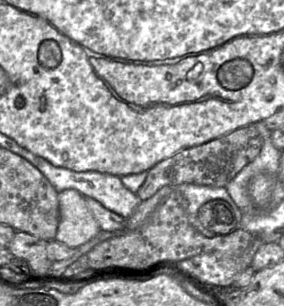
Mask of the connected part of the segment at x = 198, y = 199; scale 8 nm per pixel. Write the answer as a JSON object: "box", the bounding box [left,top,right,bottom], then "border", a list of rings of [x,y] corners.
{"box":[173,184,241,238],"border":[[[181,184],[173,186],[173,189],[178,190],[188,201],[188,219],[191,225],[208,238],[213,238],[217,234],[205,228],[198,218],[198,210],[203,204],[211,200],[222,199],[229,203],[233,209],[241,211],[225,187]]]}

